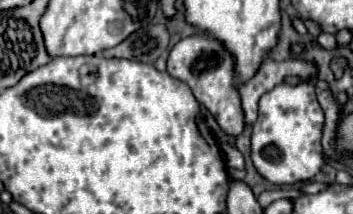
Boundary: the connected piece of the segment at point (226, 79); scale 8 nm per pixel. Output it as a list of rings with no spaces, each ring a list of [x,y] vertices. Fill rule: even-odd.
[[[192,35],[178,41],[166,61],[166,71],[184,81],[200,105],[204,105],[228,135],[240,135],[244,131],[244,113],[240,107],[240,95],[234,81],[234,57],[208,35]]]

